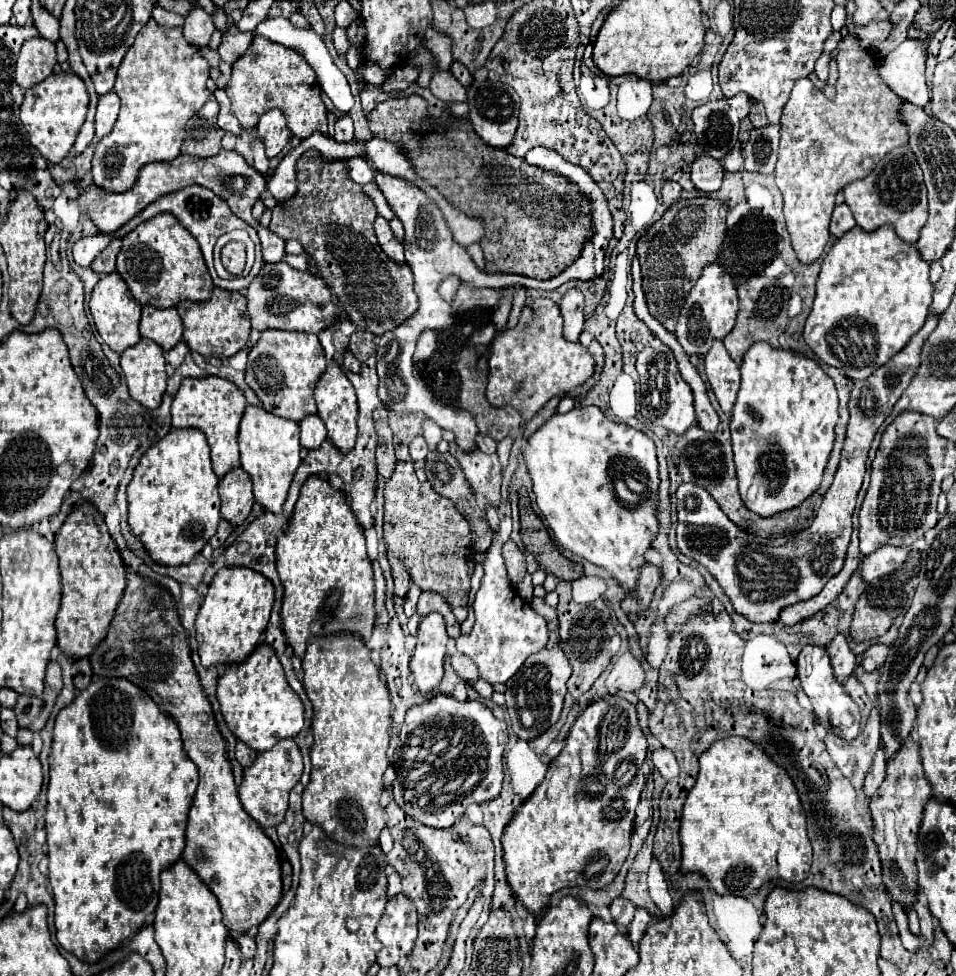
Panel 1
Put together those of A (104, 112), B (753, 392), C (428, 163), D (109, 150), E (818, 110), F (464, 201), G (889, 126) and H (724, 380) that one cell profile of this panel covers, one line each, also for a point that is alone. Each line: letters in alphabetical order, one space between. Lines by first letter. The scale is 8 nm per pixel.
A
B
C F
D
E G
H

